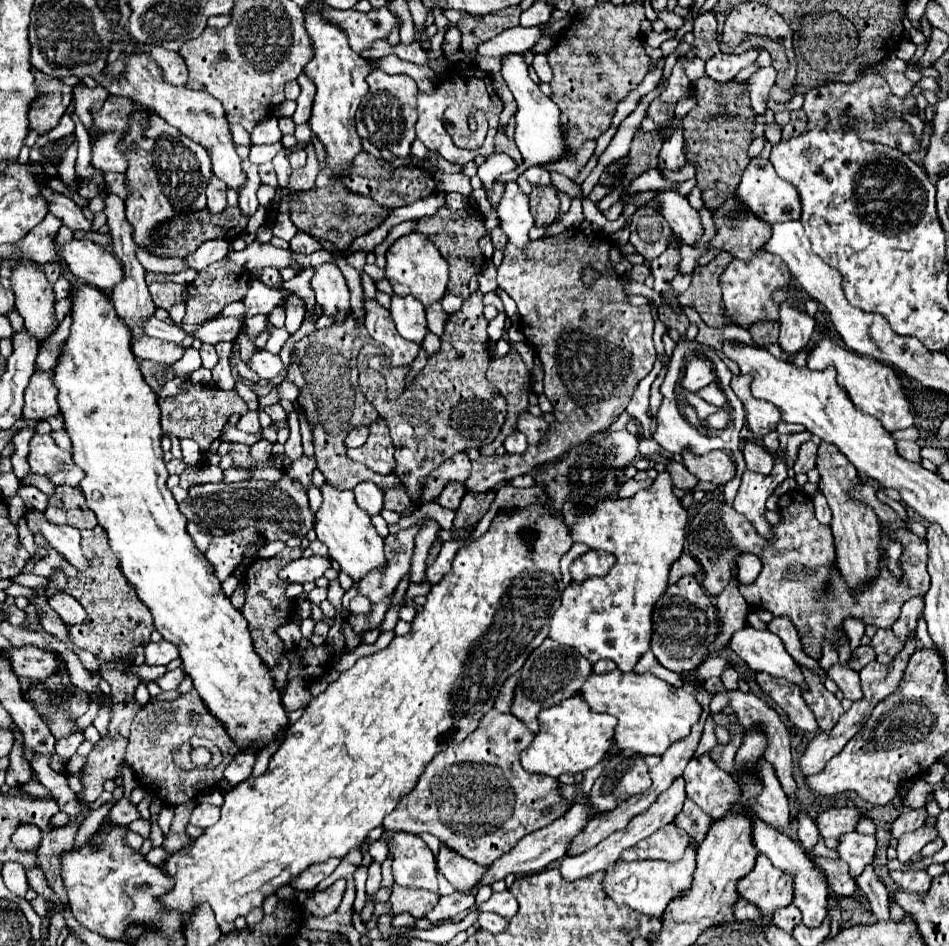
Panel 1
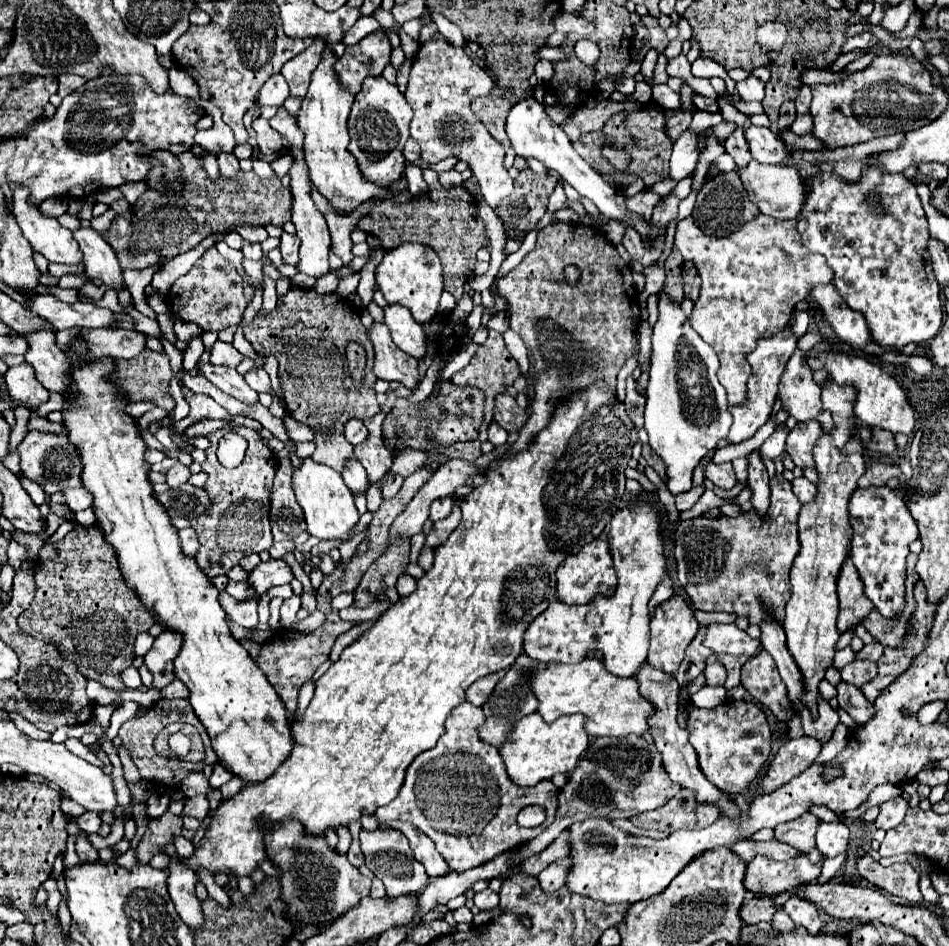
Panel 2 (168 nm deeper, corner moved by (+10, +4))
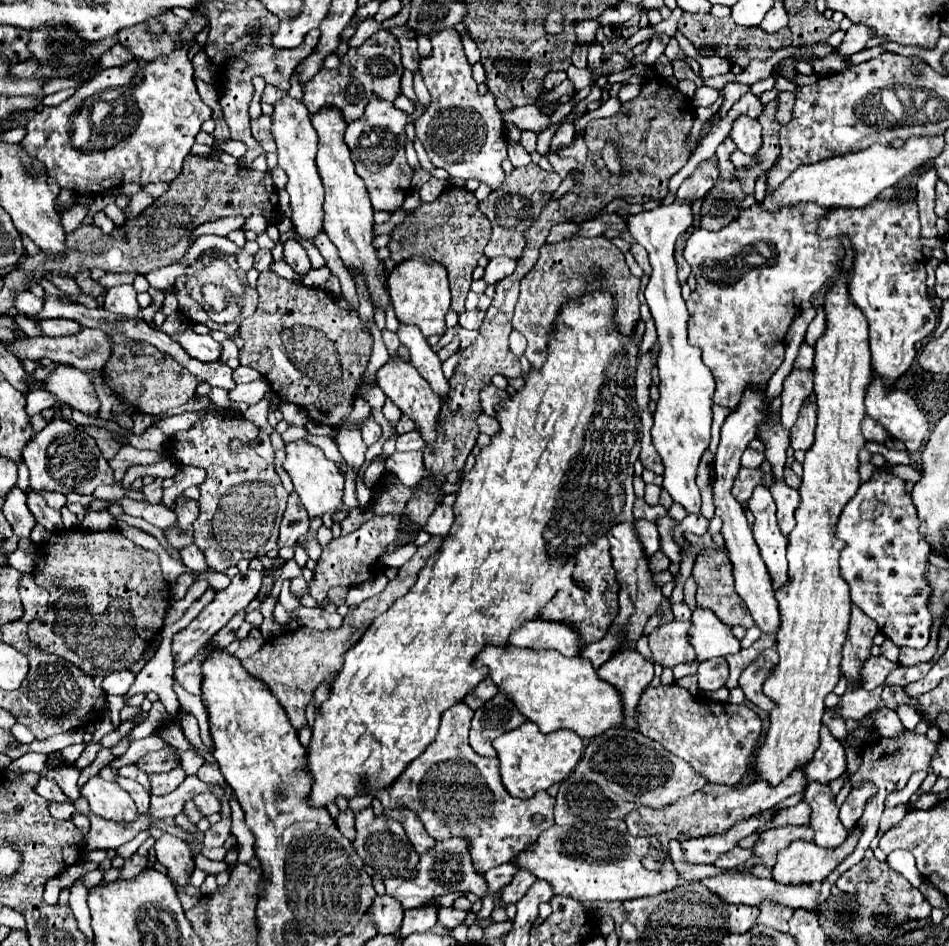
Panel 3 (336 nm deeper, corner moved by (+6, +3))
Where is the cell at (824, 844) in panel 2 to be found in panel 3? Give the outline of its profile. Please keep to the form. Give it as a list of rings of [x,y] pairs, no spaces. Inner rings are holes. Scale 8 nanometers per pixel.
[[[810,782],[804,794],[806,802],[814,808],[810,818],[810,826],[816,832],[814,842],[820,848],[838,848],[846,840],[848,830],[842,826],[838,818],[838,808],[834,806],[834,794],[826,784],[820,782]]]

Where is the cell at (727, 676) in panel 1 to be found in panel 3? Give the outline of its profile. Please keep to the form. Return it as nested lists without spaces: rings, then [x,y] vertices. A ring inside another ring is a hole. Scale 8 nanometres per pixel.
[[[710,658],[698,666],[698,686],[702,692],[714,692],[728,680],[726,658]]]

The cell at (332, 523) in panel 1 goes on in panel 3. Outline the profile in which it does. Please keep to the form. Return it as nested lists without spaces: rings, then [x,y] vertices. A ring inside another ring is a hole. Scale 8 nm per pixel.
[[[296,440],[286,444],[286,462],[284,462],[284,470],[290,474],[292,482],[294,482],[294,490],[298,492],[306,512],[310,518],[316,516],[324,516],[324,514],[336,514],[338,508],[342,508],[342,494],[344,494],[344,478],[338,472],[336,464],[332,460],[328,460],[322,450],[318,450],[316,446],[308,444],[306,440]]]

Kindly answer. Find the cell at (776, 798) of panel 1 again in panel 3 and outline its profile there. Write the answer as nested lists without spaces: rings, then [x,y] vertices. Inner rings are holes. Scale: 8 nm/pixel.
[[[660,684],[642,694],[638,704],[638,726],[644,736],[658,740],[672,754],[686,760],[710,784],[726,786],[740,784],[742,776],[750,770],[762,734],[762,718],[746,704],[714,704],[704,696],[692,696],[676,684]]]

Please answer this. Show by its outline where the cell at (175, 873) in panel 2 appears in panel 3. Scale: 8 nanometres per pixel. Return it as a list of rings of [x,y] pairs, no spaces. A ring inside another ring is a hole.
[[[166,834],[166,836],[156,840],[154,848],[156,848],[158,862],[162,862],[168,868],[170,880],[178,888],[188,886],[190,878],[192,878],[192,872],[196,868],[188,844],[184,840],[180,840],[178,836],[168,836]]]

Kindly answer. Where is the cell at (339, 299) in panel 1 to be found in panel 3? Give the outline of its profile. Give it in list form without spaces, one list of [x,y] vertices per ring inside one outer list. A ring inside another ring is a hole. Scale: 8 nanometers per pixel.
[[[284,96],[284,100],[276,102],[274,106],[272,134],[278,144],[278,166],[288,174],[286,192],[290,194],[290,210],[292,210],[292,222],[294,222],[296,234],[308,242],[314,242],[314,238],[320,232],[324,232],[324,226],[322,226],[324,186],[322,186],[320,174],[316,172],[318,134],[310,124],[308,108],[300,100]]]

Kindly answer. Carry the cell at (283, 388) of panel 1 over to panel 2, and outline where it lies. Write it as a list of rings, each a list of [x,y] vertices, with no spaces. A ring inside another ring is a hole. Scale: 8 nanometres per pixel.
[[[252,367],[250,371],[244,373],[244,381],[256,391],[256,393],[264,393],[270,389],[270,377],[264,369],[258,369],[258,367]]]

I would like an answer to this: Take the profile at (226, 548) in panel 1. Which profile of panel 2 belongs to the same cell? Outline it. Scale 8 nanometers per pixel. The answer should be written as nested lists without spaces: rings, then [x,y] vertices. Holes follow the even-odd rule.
[[[226,427],[218,429],[208,435],[210,447],[206,449],[206,461],[202,463],[202,471],[208,475],[208,481],[204,489],[212,497],[212,507],[200,515],[200,519],[192,519],[190,527],[196,531],[200,549],[196,555],[198,567],[208,575],[226,575],[238,561],[252,553],[262,553],[272,547],[272,533],[270,533],[270,493],[272,493],[272,481],[276,473],[276,459],[274,453],[260,443],[260,435],[254,429],[248,427]],[[236,431],[248,441],[248,451],[244,461],[234,467],[226,469],[216,459],[216,447],[218,439],[228,433]]]

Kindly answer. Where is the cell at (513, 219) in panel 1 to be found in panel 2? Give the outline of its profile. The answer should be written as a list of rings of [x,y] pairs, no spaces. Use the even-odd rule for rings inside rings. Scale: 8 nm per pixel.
[[[434,33],[430,41],[420,45],[414,57],[406,101],[414,109],[410,135],[420,143],[422,159],[426,163],[440,163],[448,157],[464,161],[478,179],[484,201],[494,209],[512,193],[514,181],[504,167],[506,151],[470,109],[474,97],[488,95],[490,91],[490,75],[472,57],[468,57],[462,47],[452,45],[442,33]]]

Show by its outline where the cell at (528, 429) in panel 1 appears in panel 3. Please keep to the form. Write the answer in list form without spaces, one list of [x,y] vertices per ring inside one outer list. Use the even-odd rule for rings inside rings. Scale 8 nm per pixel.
[[[494,384],[486,386],[486,388],[480,392],[480,404],[482,404],[484,414],[496,416],[496,406],[498,406],[502,400],[508,400],[508,396],[510,396],[510,394],[508,394],[506,390],[496,388]]]

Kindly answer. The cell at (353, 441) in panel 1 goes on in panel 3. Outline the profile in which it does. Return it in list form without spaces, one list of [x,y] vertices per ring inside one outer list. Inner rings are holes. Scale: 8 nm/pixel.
[[[368,420],[362,426],[362,440],[366,442],[366,446],[372,446],[380,436],[382,436],[382,428],[374,420]]]

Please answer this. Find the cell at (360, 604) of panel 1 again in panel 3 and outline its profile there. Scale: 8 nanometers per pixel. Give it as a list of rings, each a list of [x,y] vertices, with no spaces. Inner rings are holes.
[[[374,516],[372,520],[364,522],[356,532],[348,534],[348,536],[340,536],[340,538],[334,538],[322,552],[318,564],[316,564],[316,570],[314,570],[314,580],[312,584],[308,586],[310,590],[310,596],[318,602],[322,602],[328,594],[330,588],[334,586],[356,586],[356,584],[362,584],[364,580],[368,580],[374,572],[374,566],[380,558],[380,554],[384,552],[384,548],[396,540],[396,524],[400,522],[400,516]]]

